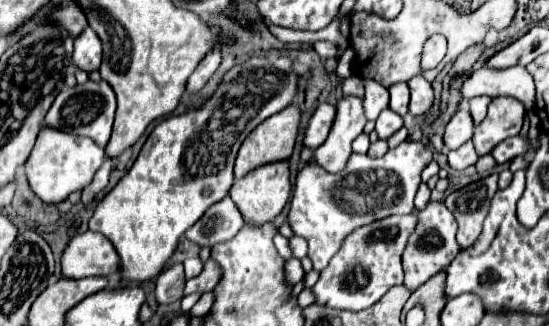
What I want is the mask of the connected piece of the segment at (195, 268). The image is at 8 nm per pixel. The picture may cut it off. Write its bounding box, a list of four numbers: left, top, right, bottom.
[183,257,204,279]

